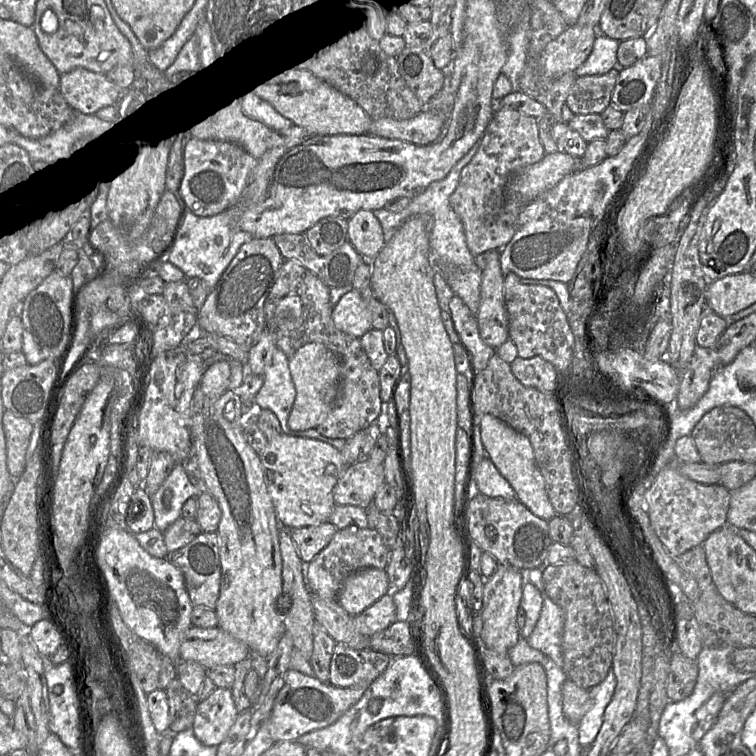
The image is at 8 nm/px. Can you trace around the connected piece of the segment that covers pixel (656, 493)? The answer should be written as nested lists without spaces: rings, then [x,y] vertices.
[[[676,458],[659,471],[645,495],[651,527],[672,557],[703,545],[710,534],[728,525],[730,498],[723,485],[698,483],[680,474]]]

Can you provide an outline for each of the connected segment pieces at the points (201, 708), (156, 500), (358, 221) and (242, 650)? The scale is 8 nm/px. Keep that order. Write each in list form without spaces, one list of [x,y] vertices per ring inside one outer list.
[[[215,688],[210,696],[199,701],[193,721],[195,737],[205,746],[219,746],[226,738],[230,728],[236,721],[238,712],[235,708],[230,689]]]
[[[177,463],[159,489],[150,495],[155,527],[164,532],[181,517],[185,501],[199,495],[199,490],[190,481],[184,463]]]
[[[359,210],[348,219],[348,242],[366,260],[373,260],[384,246],[380,222],[372,211]]]
[[[191,626],[180,646],[180,660],[192,660],[209,670],[215,666],[234,666],[250,655],[249,648],[216,626]]]

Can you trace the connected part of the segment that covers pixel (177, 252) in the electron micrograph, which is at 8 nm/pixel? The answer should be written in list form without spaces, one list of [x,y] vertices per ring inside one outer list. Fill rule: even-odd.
[[[233,208],[207,217],[195,215],[185,209],[179,221],[171,247],[165,254],[166,259],[178,267],[186,278],[198,277],[211,290],[220,279],[240,247],[254,237],[241,230],[233,219]]]

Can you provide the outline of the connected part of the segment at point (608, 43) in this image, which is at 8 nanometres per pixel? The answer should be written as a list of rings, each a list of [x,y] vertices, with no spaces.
[[[598,32],[592,51],[587,59],[574,71],[576,77],[586,75],[603,75],[616,65],[620,41]]]

